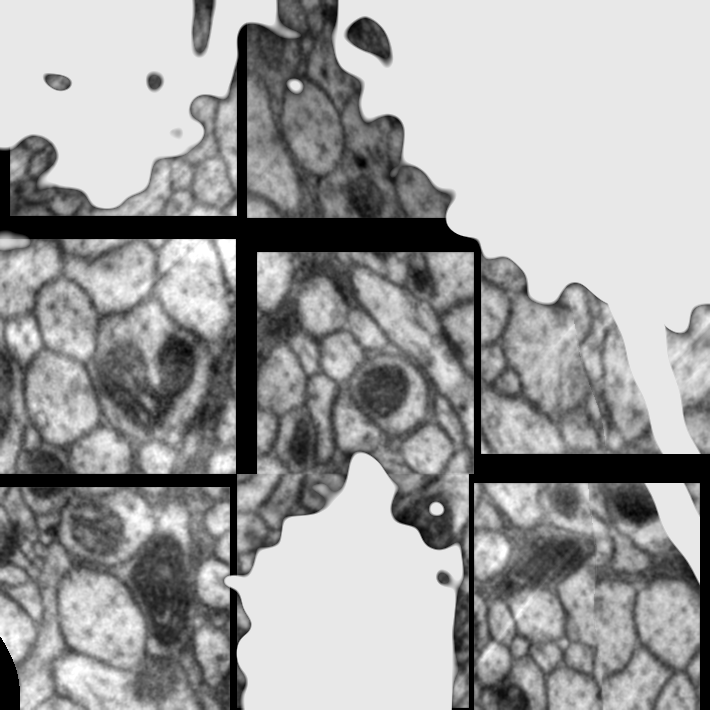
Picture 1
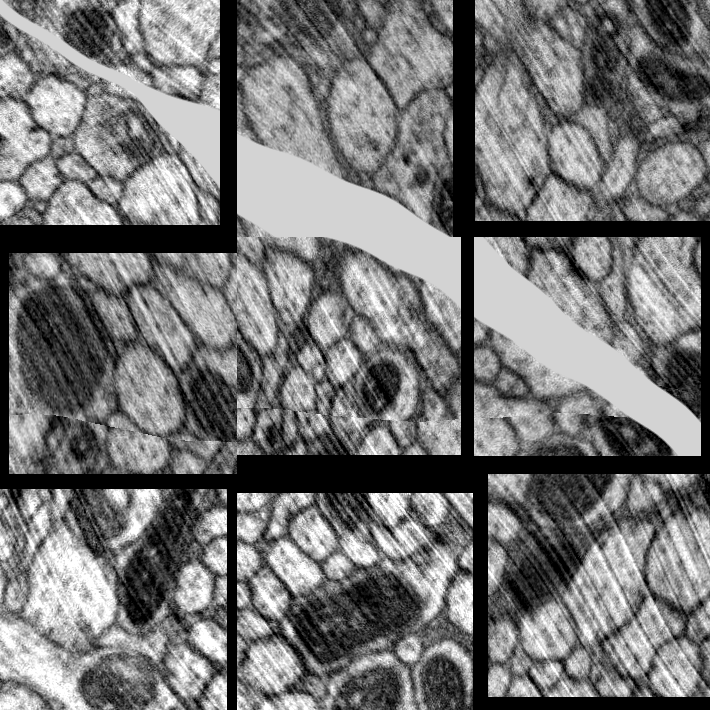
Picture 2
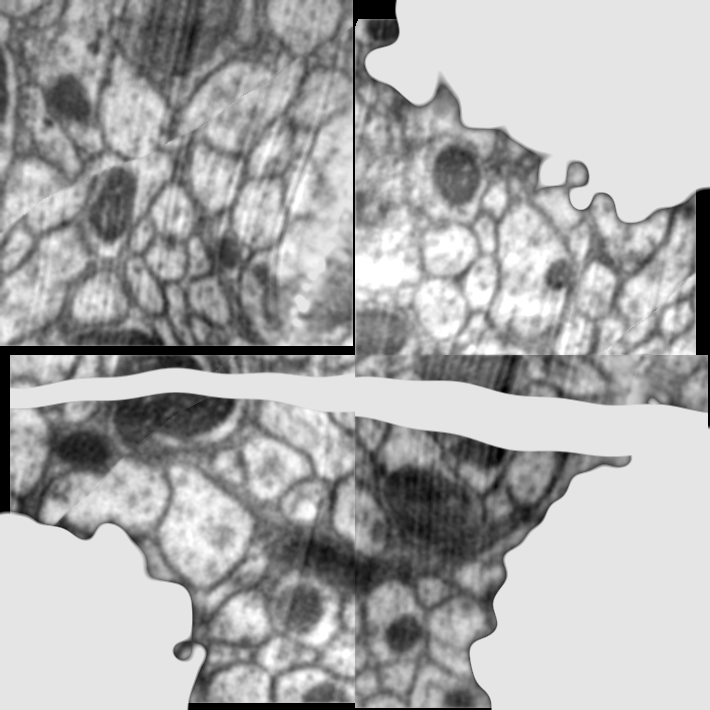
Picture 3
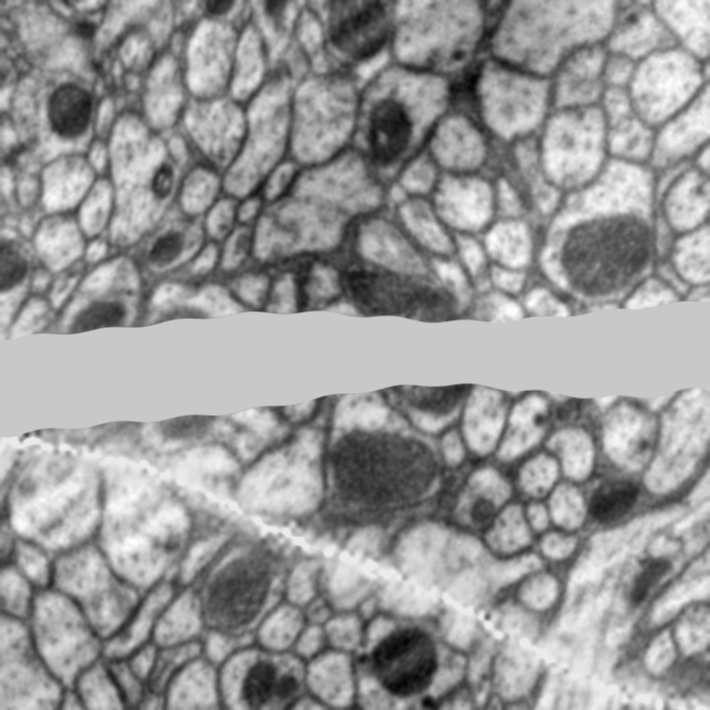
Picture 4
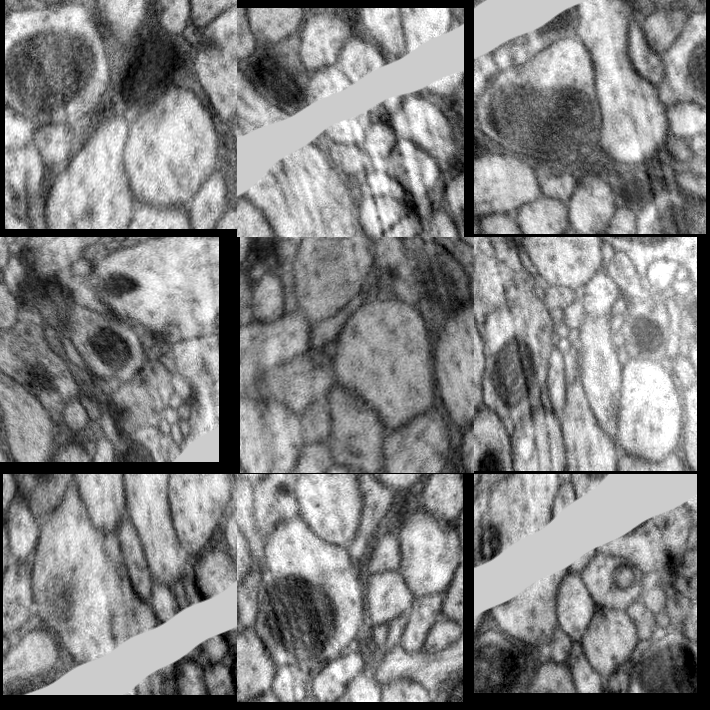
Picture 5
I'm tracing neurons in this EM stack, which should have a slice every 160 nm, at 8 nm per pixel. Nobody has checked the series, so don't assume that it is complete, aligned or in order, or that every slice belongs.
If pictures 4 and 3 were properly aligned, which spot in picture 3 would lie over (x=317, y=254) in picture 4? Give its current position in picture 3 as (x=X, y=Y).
(x=47, y=319)

